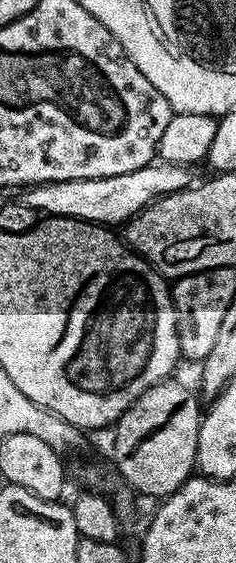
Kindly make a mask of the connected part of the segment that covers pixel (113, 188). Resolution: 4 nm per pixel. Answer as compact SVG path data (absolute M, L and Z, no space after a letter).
M155 161L147 167L132 169L132 173L120 173L116 177L39 183L37 187L25 188L24 202L46 217L81 219L84 223L99 225L125 225L150 203L191 186L190 171L189 166L180 163Z

